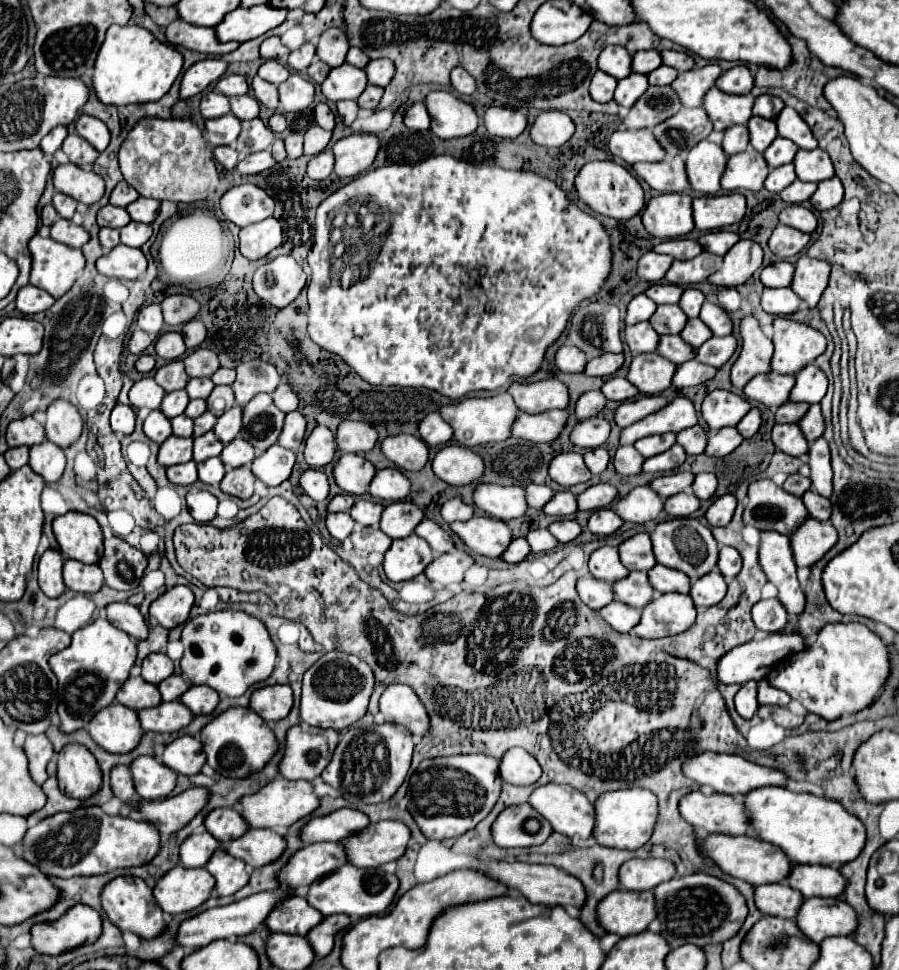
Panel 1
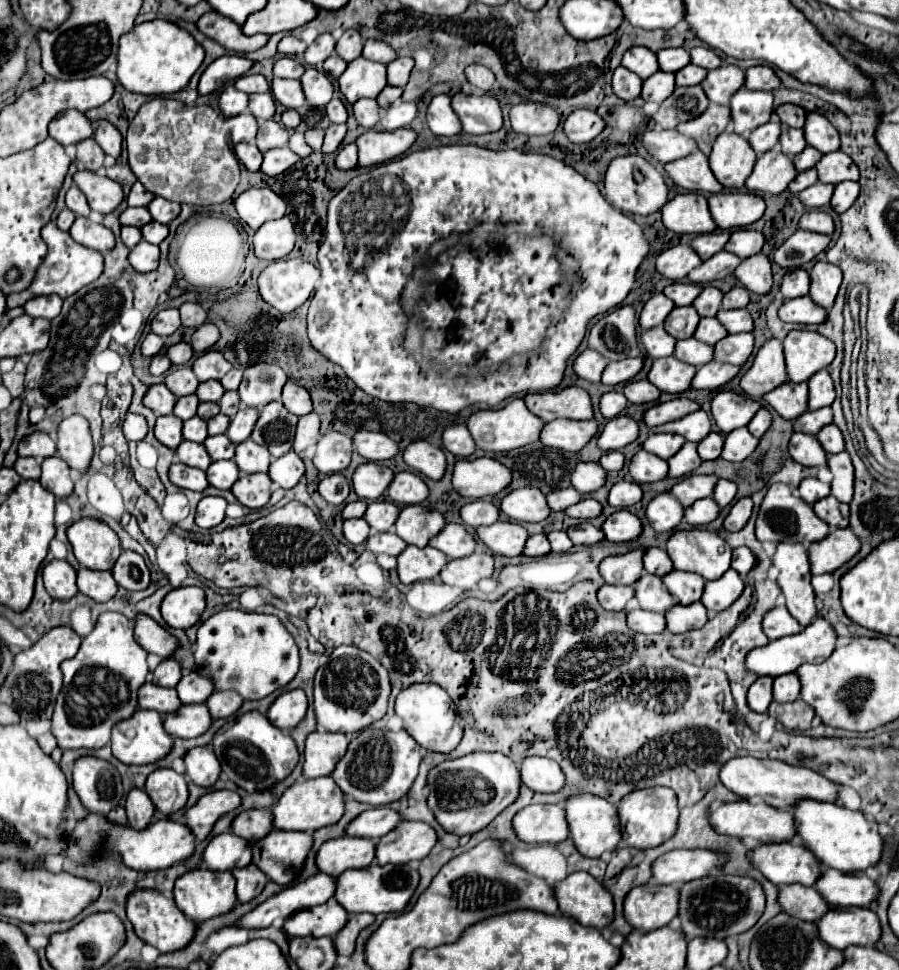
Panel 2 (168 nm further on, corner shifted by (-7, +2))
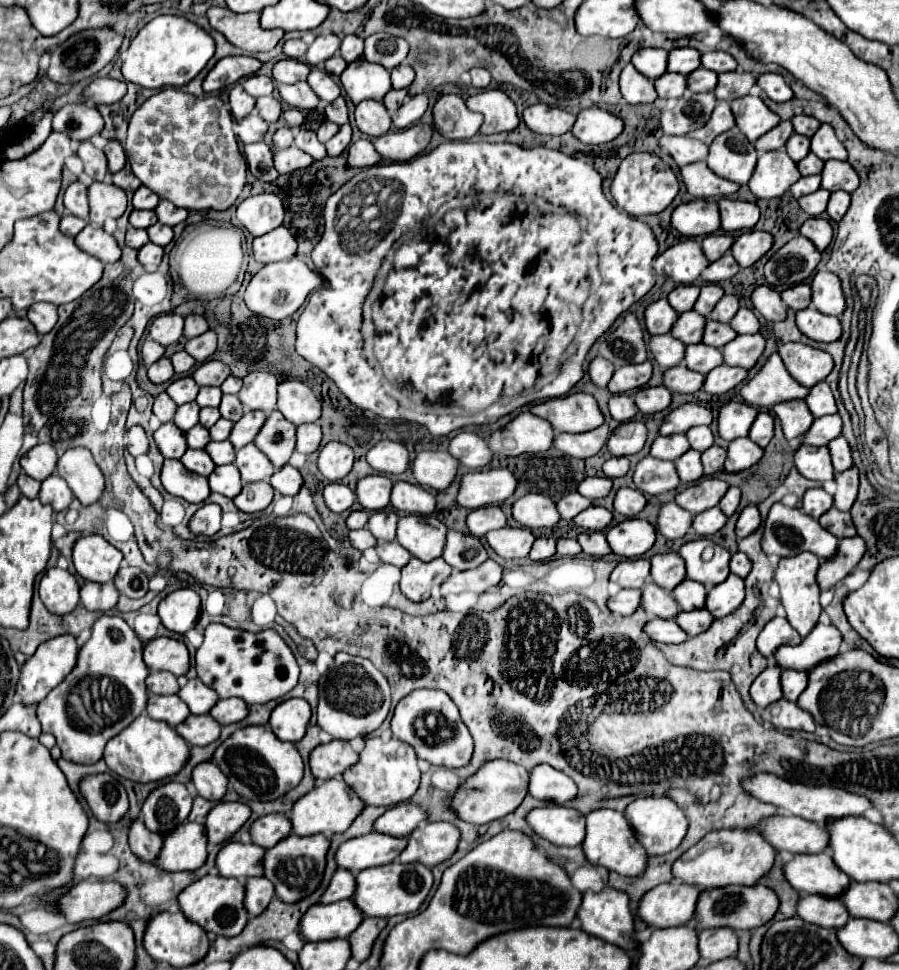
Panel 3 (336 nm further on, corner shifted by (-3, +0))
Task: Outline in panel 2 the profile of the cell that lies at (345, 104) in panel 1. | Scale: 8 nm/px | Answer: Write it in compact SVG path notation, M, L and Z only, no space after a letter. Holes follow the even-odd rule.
M358 100L354 104L354 116L358 120L360 126L364 126L366 130L374 128L380 122L380 106L376 100Z

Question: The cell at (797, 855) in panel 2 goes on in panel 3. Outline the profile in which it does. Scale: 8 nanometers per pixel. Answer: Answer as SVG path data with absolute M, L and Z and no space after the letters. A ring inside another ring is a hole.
M828 852L822 854L796 854L790 862L784 864L784 878L800 894L818 894L818 896L840 896L850 878L834 866Z

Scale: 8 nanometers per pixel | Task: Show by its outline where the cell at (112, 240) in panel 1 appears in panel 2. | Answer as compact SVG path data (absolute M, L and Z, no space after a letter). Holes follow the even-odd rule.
M122 226L122 242L124 242L128 248L134 248L140 240L142 240L142 230L140 230L140 228Z

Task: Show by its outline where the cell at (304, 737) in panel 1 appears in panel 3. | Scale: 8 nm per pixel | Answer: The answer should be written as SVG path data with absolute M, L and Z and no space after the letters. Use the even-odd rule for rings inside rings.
M332 740L328 744L320 744L310 752L310 772L318 780L328 780L340 776L350 764L358 760L358 754L352 750L346 740Z

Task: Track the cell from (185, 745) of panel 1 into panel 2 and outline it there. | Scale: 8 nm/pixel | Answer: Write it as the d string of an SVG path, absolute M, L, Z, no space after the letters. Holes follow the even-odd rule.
M204 746L204 748L192 748L186 756L184 756L184 764L186 764L186 774L188 778L202 786L202 788L210 788L216 784L218 776L220 776L220 762L214 756L212 748Z

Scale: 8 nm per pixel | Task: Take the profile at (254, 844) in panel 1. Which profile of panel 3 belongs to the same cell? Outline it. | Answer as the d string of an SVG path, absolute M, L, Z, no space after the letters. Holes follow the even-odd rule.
M288 834L284 840L280 840L276 846L264 850L264 876L274 884L276 896L286 902L300 900L308 894L312 894L318 888L318 882L324 872L326 864L326 848L328 848L328 838L324 834L314 834L314 836L294 836Z

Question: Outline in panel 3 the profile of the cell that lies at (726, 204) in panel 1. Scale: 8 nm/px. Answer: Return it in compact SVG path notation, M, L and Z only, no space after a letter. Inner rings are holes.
M720 198L718 208L720 208L720 218L722 218L722 228L726 232L754 228L754 224L760 218L758 206L752 202L744 202L744 200Z

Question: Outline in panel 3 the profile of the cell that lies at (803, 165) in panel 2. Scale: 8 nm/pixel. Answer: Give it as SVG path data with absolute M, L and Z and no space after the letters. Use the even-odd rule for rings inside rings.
M810 152L804 160L800 160L800 162L798 162L798 170L800 170L800 174L802 174L802 176L820 174L820 172L822 172L822 166L824 166L824 162L822 162L818 156L814 156L812 152Z

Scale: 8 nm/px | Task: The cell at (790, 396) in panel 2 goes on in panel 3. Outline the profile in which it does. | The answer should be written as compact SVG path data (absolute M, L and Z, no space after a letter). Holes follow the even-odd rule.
M804 400L778 402L772 406L772 410L782 422L782 430L784 430L786 440L802 436L802 432L806 432L806 428L810 428L810 424L814 422L814 416L810 414Z

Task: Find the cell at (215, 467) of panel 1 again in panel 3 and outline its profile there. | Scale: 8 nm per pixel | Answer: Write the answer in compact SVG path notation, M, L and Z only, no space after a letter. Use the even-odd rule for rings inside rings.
M226 464L226 466L216 466L214 472L208 476L210 482L210 490L218 492L222 496L234 498L238 496L238 492L242 490L242 482L240 482L240 472L234 464Z

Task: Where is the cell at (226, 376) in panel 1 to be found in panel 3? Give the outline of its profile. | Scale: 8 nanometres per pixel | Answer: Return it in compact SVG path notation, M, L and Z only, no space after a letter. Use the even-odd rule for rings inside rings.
M228 376L220 388L222 388L222 392L224 392L224 394L238 394L238 392L240 392L240 388L242 388L242 378Z

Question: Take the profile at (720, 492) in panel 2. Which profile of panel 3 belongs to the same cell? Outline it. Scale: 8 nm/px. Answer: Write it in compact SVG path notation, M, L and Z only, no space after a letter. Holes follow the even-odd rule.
M730 486L728 492L722 496L722 500L720 500L718 506L720 506L720 510L726 516L732 516L734 510L736 510L736 506L738 506L738 502L740 502L740 490L736 486Z

